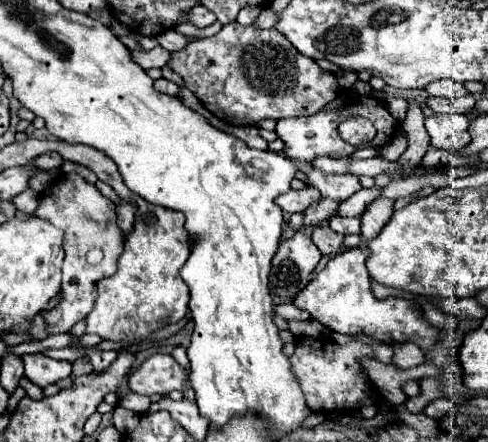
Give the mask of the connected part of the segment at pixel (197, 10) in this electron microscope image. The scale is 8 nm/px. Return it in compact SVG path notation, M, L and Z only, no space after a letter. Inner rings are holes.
M197 5L197 7L193 7L193 9L189 11L189 19L191 19L191 23L197 25L197 27L207 27L207 25L211 25L217 17L215 17L211 11L207 11L203 5Z

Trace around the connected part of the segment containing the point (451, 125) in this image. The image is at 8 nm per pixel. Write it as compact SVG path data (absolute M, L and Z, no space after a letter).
M431 115L425 119L425 129L437 149L461 151L471 141L467 115Z

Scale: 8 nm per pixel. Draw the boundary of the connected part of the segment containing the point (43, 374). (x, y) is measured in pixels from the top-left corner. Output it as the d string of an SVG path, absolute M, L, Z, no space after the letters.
M41 353L23 355L23 365L25 365L23 377L27 377L31 383L35 383L41 389L71 375L69 361L55 361L55 359L41 355Z

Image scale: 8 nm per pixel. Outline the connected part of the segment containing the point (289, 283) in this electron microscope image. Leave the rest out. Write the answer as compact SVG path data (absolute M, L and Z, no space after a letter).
M297 231L291 239L279 245L269 277L269 291L283 299L293 301L311 281L311 273L321 261L321 251L309 235Z

